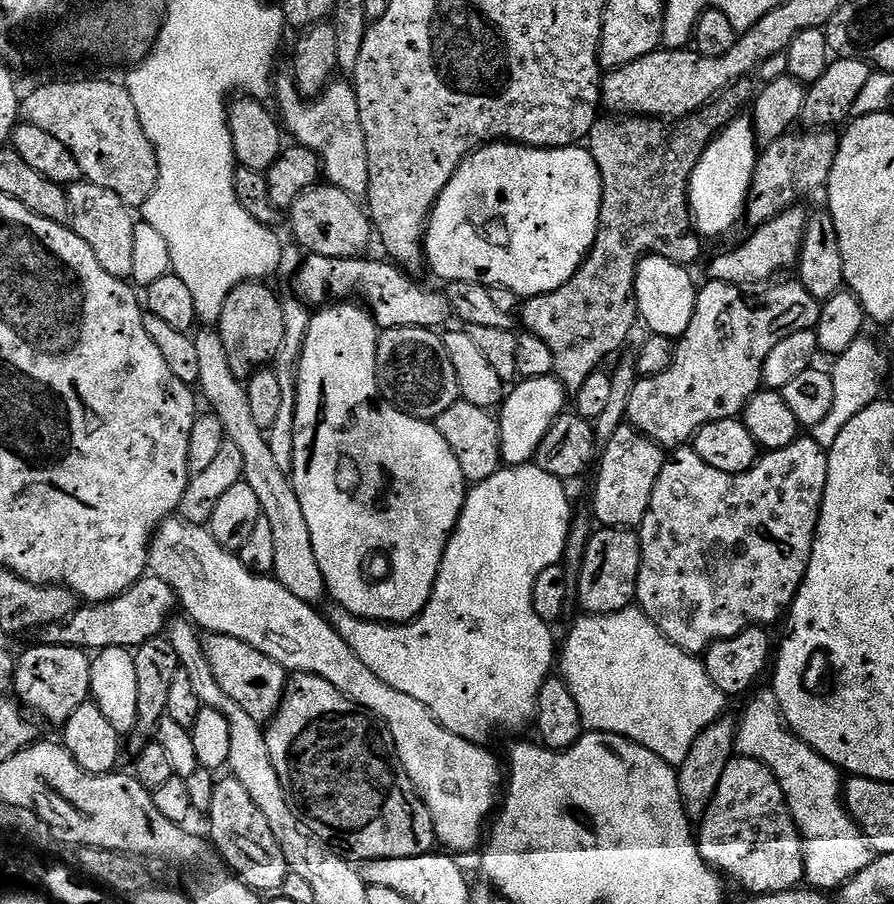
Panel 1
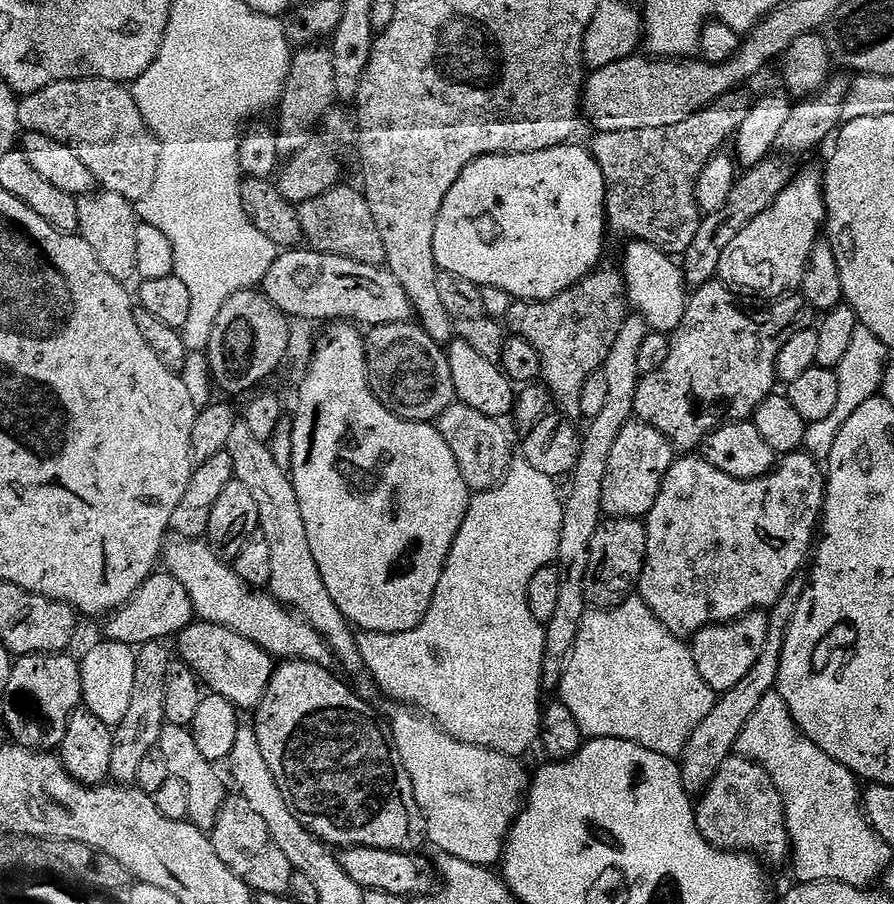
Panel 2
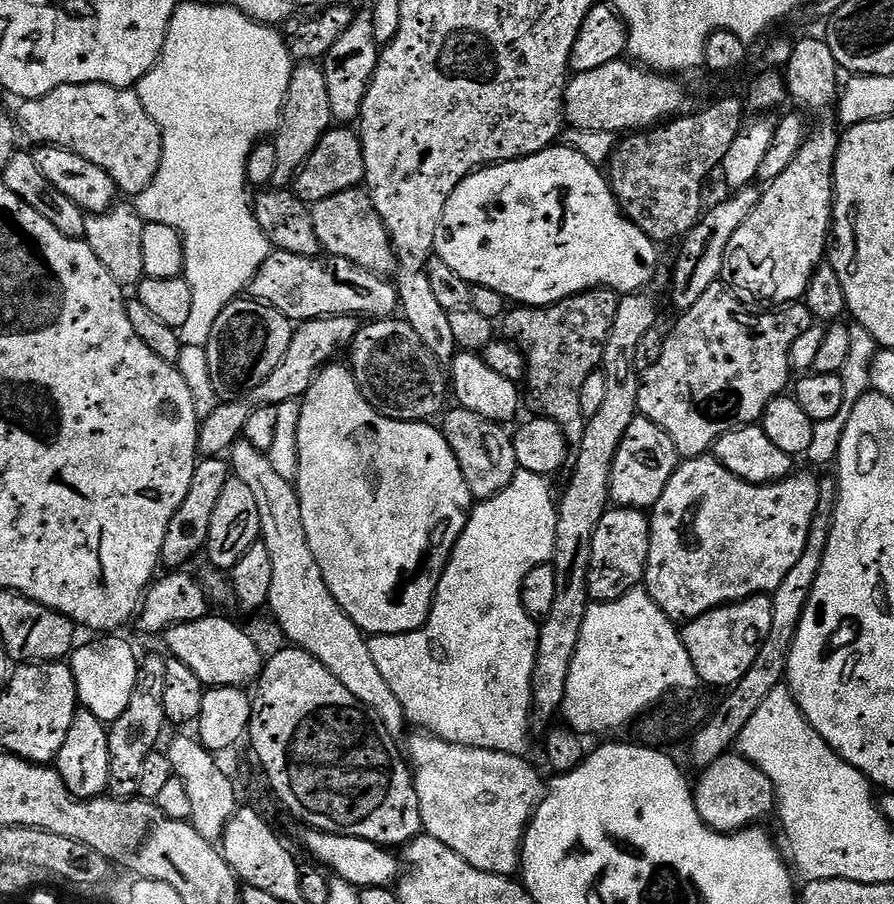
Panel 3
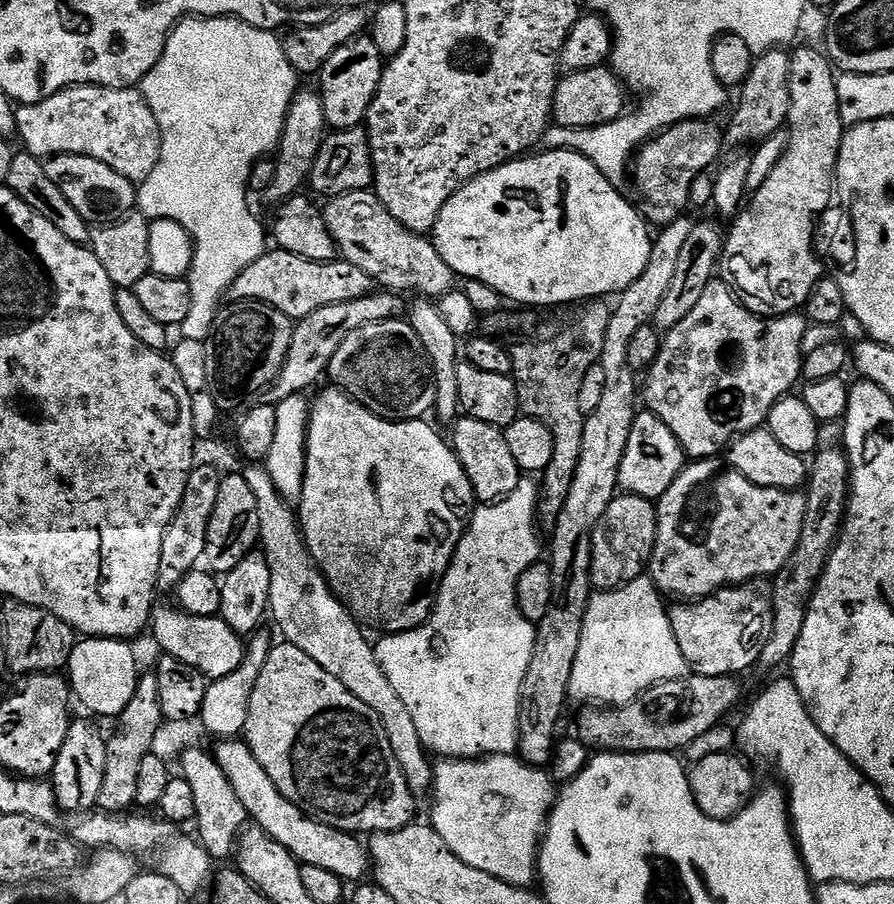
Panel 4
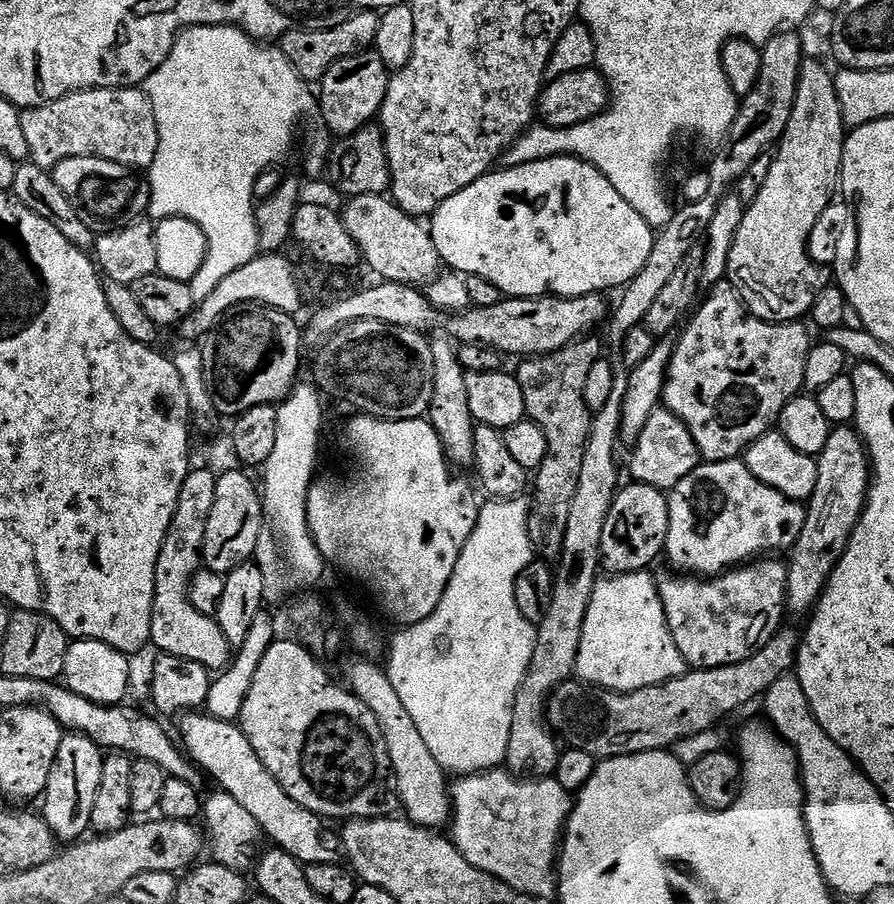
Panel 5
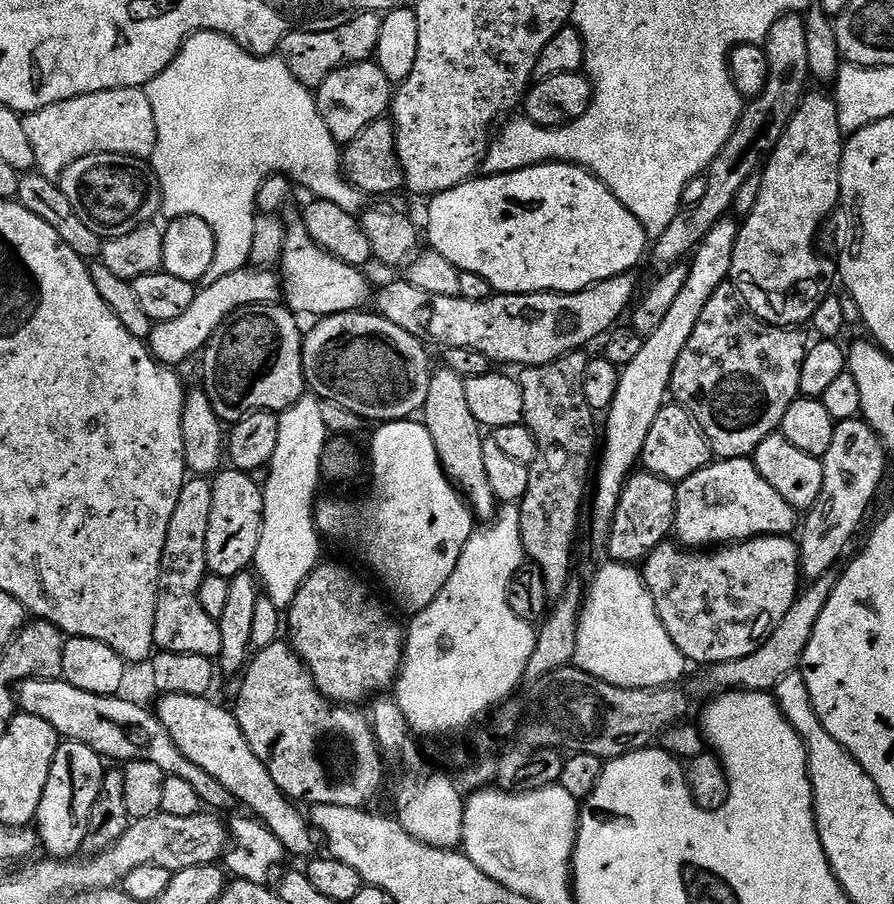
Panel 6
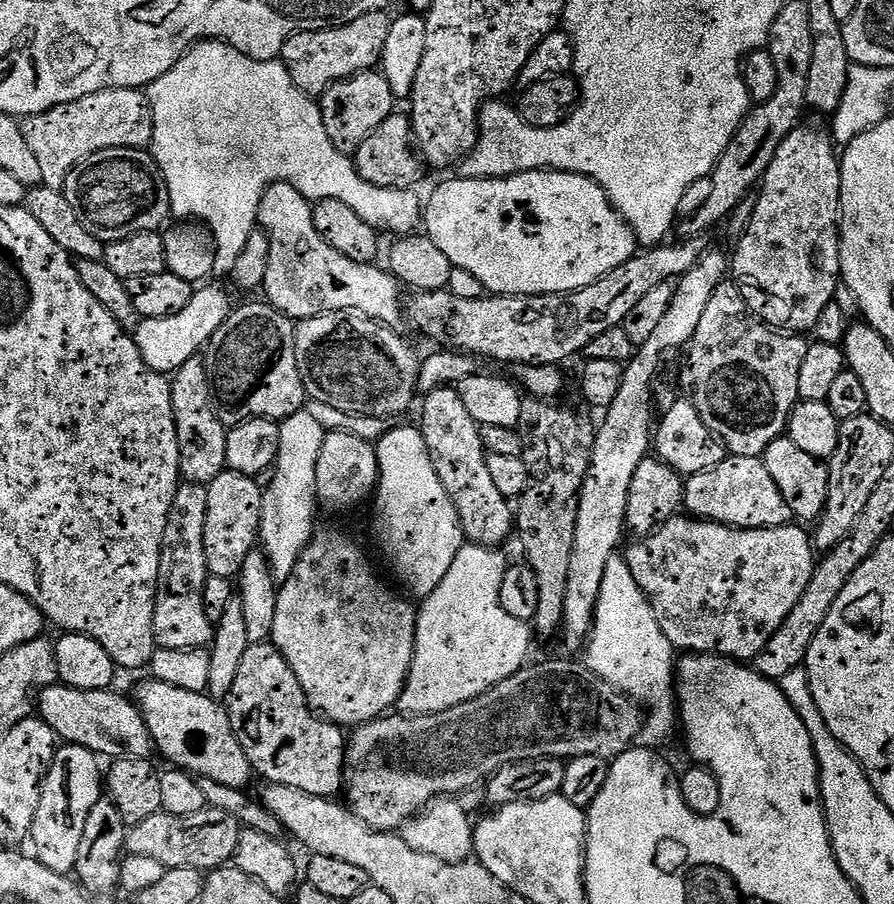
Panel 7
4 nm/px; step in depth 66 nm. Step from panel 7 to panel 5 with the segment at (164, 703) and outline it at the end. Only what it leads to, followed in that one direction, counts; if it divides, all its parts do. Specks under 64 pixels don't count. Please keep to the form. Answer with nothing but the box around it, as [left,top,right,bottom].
[180,714,342,865]

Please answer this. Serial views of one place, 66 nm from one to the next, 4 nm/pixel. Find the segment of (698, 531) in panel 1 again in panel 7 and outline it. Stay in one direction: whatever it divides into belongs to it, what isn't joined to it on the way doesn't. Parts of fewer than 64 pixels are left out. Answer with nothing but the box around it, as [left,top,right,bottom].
[683,454,793,528]

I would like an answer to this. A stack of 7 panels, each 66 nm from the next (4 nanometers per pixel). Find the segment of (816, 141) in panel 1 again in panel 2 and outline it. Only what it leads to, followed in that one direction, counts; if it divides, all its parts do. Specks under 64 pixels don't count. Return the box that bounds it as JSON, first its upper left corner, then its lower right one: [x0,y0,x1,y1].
[682,158,794,289]

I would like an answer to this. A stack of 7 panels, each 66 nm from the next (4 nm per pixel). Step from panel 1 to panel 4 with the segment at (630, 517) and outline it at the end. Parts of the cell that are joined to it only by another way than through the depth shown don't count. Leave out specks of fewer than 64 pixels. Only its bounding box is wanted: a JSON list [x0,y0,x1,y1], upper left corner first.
[620,410,686,502]

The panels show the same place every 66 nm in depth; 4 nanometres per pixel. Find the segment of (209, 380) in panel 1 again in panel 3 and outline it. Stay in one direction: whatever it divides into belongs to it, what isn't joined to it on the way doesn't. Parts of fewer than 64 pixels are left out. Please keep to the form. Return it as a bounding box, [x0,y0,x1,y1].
[230,438,406,737]

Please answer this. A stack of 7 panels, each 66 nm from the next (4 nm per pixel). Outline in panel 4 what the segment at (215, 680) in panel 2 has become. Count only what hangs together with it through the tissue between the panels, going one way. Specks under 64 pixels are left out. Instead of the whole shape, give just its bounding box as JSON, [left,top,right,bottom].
[150,603,245,681]

